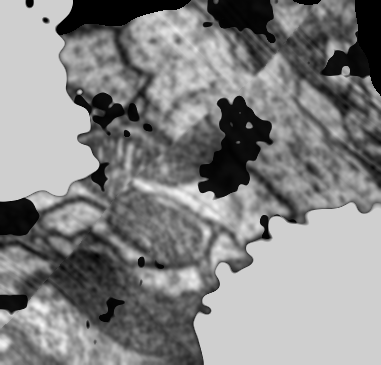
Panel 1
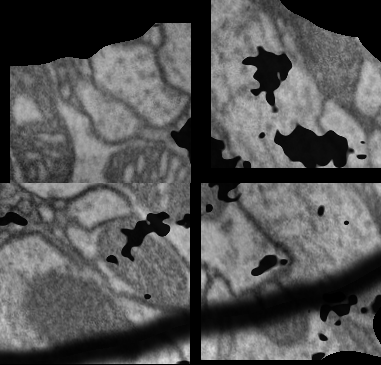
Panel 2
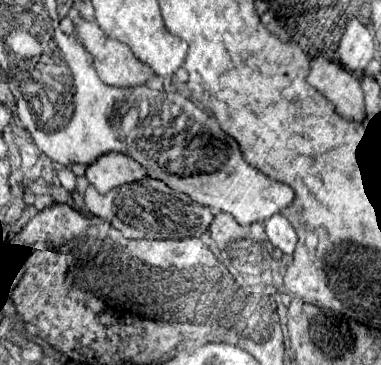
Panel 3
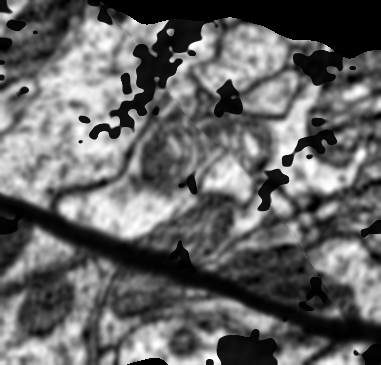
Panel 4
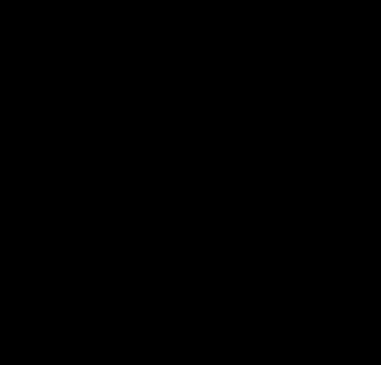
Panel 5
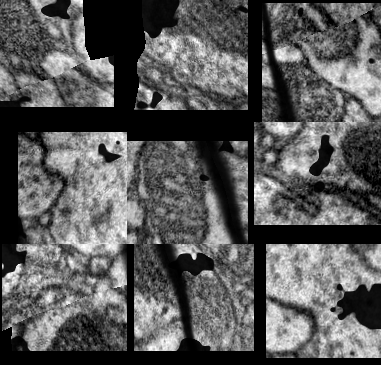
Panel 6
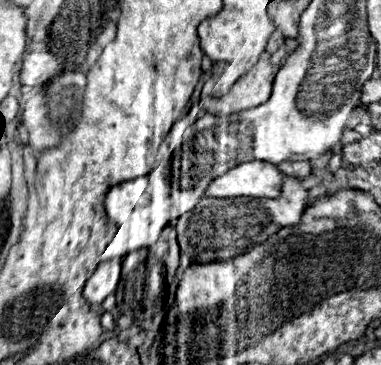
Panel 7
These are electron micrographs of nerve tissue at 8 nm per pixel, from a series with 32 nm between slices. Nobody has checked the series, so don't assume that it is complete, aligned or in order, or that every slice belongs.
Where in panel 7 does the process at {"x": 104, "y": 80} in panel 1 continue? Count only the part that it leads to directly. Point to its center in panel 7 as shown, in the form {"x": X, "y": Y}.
{"x": 252, "y": 13}

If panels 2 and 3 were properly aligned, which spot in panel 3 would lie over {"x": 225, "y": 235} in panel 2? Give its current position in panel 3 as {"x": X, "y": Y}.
{"x": 231, "y": 183}

